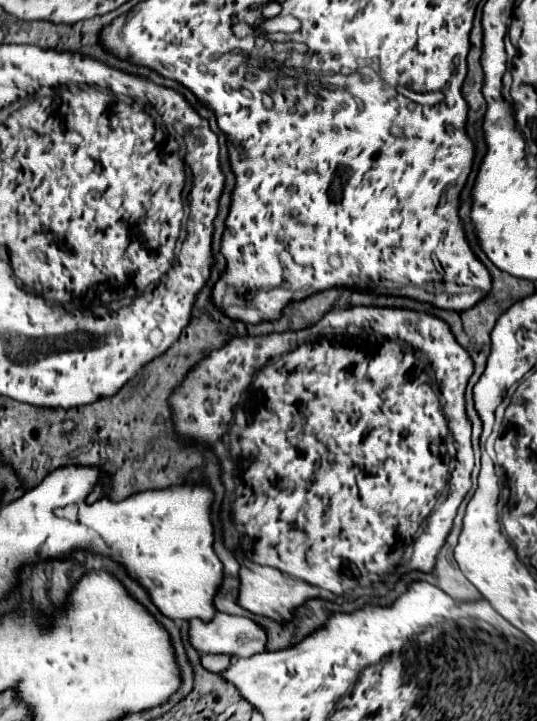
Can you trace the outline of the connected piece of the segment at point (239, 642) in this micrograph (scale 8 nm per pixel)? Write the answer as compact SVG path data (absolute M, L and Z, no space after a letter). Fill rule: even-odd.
M218 614L210 622L190 622L190 644L200 654L228 654L234 658L254 656L264 650L266 634L250 618Z

